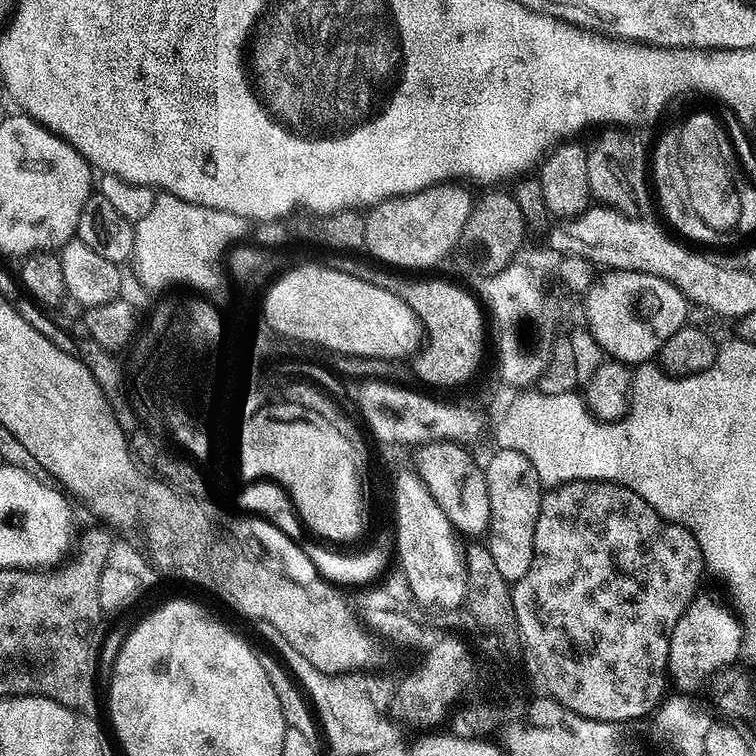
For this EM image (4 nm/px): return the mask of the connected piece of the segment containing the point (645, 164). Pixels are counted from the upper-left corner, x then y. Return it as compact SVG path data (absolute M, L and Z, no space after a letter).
M604 126L593 138L592 144L587 145L588 157L586 158L586 170L590 174L590 190L593 197L601 205L616 208L620 212L633 218L644 218L649 215L652 204L654 208L654 196L650 191L650 156L644 153L644 144L636 136L631 136L629 129L624 126Z

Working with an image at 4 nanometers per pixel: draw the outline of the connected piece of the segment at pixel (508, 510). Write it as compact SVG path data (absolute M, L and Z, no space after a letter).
M500 448L486 463L486 475L492 502L492 564L504 582L515 582L524 577L526 570L530 570L530 562L534 558L534 526L538 522L542 495L538 470L534 470L526 454Z

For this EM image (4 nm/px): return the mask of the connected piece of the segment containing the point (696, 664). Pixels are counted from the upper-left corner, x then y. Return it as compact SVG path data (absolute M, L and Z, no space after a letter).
M697 593L690 606L683 612L682 618L678 620L678 625L674 626L671 635L670 658L668 659L669 677L677 684L679 691L686 694L695 693L695 689L703 685L710 677L716 675L721 669L731 667L735 660L743 651L744 625L743 621L716 596Z

